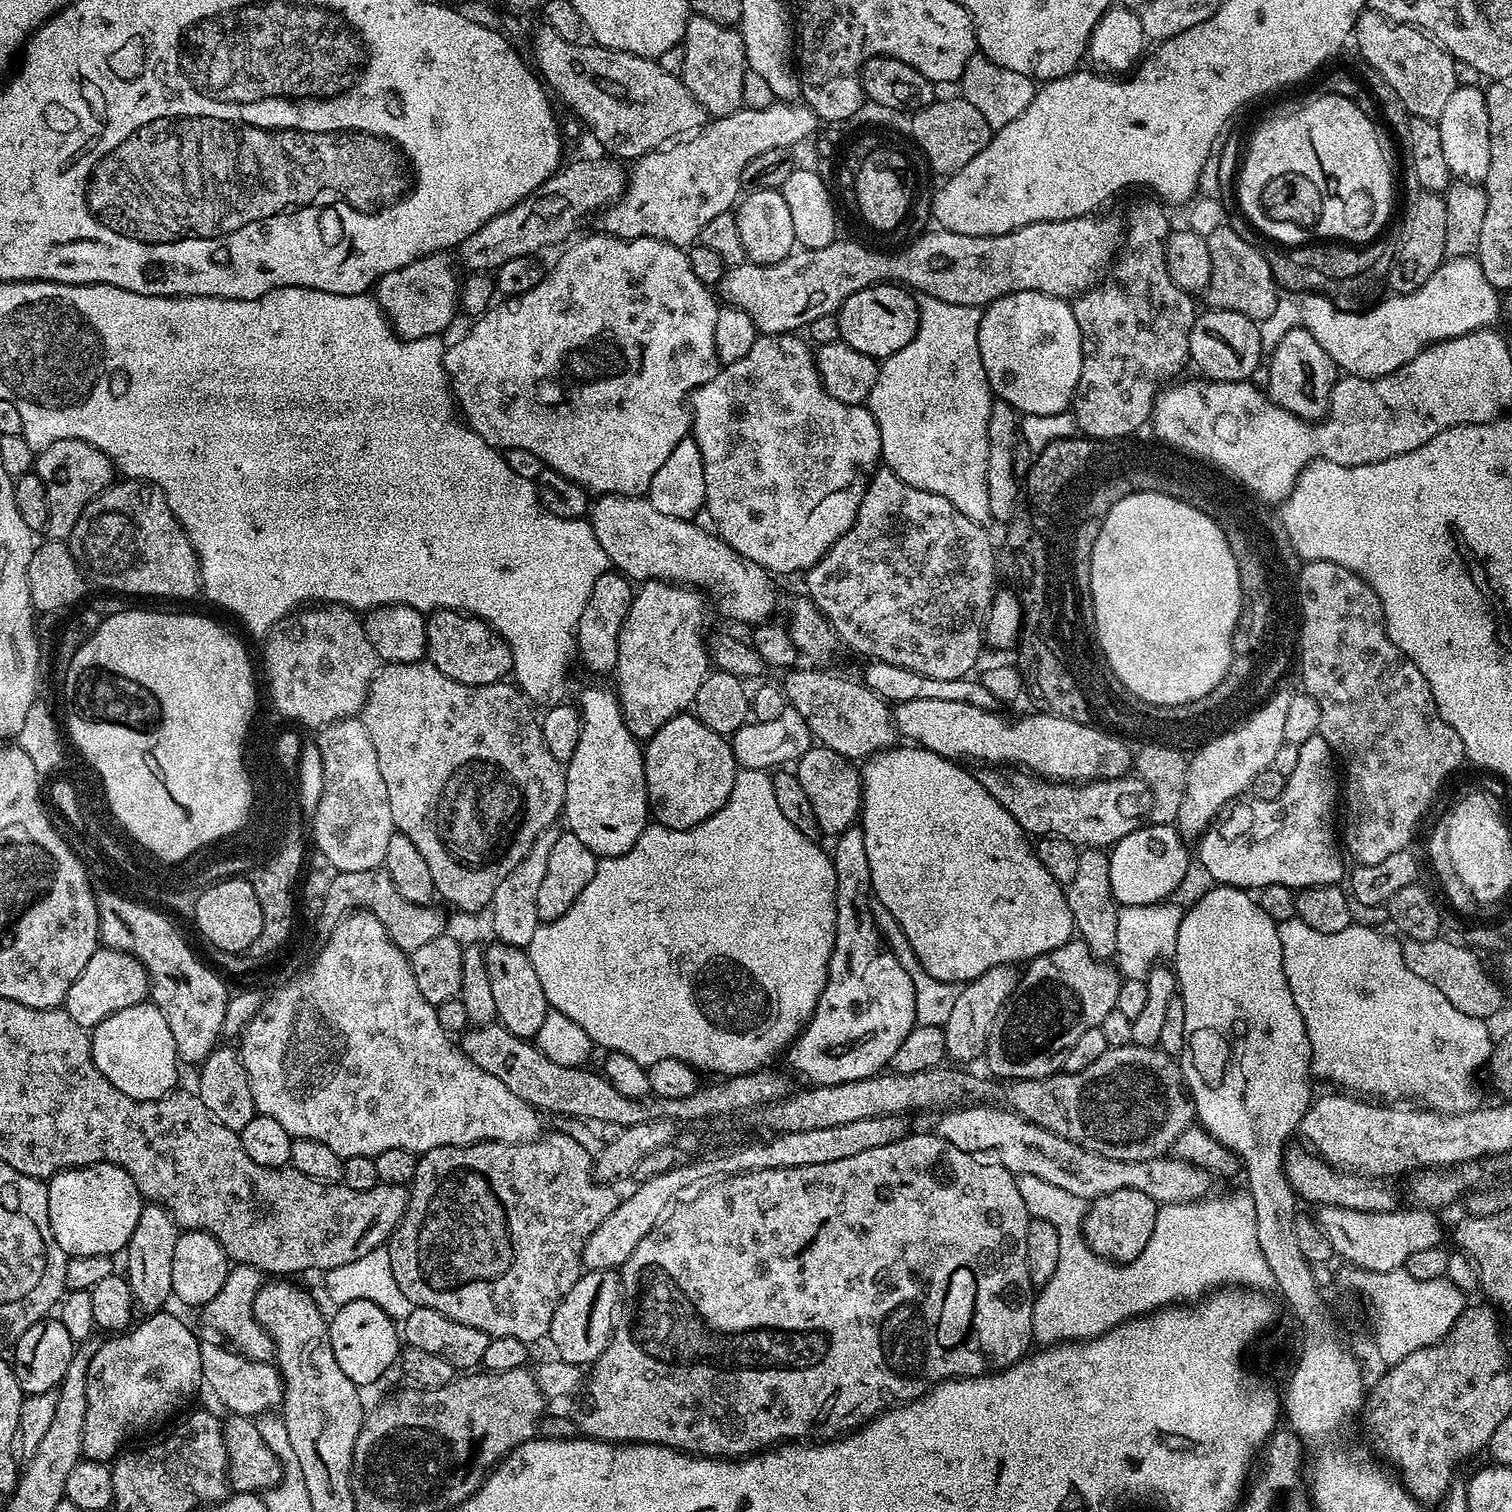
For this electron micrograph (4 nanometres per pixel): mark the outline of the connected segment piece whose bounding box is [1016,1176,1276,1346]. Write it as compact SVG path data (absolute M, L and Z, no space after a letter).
M1034 1176L1019 1177L1016 1185L1018 1194L1022 1194L1022 1202L1026 1202L1029 1217L1050 1222L1050 1226L1058 1230L1058 1266L1050 1282L1035 1293L1032 1301L1032 1339L1037 1345L1095 1340L1124 1320L1147 1316L1158 1308L1195 1302L1225 1286L1247 1286L1252 1290L1276 1288L1274 1274L1270 1274L1270 1266L1266 1266L1266 1258L1262 1254L1262 1246L1258 1246L1254 1202L1247 1191L1232 1192L1229 1196L1212 1194L1184 1204L1159 1205L1154 1218L1154 1234L1150 1242L1146 1242L1146 1250L1142 1250L1131 1264L1117 1264L1114 1260L1097 1256L1083 1238L1086 1201Z

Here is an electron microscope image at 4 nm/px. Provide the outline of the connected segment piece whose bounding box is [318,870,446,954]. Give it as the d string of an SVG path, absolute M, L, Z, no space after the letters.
M387 870L337 872L333 882L330 883L324 916L318 920L319 931L324 934L332 932L339 920L344 919L349 912L357 910L372 912L374 918L378 918L378 922L382 922L389 938L406 954L418 950L418 946L426 946L426 942L443 936L446 932L444 916L436 909L436 906L411 904L406 898L402 898L402 894L398 894L398 886L394 886Z

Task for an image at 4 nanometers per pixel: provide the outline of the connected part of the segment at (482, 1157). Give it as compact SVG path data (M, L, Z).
M564 1130L526 1140L523 1144L503 1144L497 1140L487 1140L481 1144L466 1146L438 1146L417 1159L414 1178L408 1188L408 1209L386 1245L390 1254L390 1266L394 1266L394 1279L398 1281L398 1286L402 1286L402 1294L406 1294L406 1298L410 1298L415 1307L438 1310L438 1314L454 1318L454 1322L462 1322L462 1326L474 1326L474 1330L482 1330L489 1338L518 1338L526 1345L535 1345L535 1340L543 1341L547 1337L550 1318L554 1318L558 1302L582 1275L580 1255L586 1238L590 1238L590 1234L594 1234L594 1230L598 1230L598 1226L602 1226L602 1222L606 1222L606 1218L610 1218L610 1214L616 1209L616 1191L615 1187L601 1184L596 1179L594 1156L587 1153Z

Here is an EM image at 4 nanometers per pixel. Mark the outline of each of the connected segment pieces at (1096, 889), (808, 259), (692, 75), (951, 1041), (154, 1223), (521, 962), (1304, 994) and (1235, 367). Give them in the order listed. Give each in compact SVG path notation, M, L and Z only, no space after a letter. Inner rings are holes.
M1083 849L1078 860L1078 871L1073 881L1065 887L1067 906L1072 923L1087 948L1103 960L1113 959L1117 950L1119 907L1110 886L1108 855L1101 849Z
M1089 214L1086 216L1079 216L1078 218L1070 218L1069 220L1034 222L1030 226L1022 226L1018 230L1007 232L1001 236L954 234L950 230L937 227L935 229L936 232L922 233L913 244L908 244L901 252L892 252L889 256L884 252L875 252L874 249L867 248L866 245L859 244L856 240L844 240L844 238L838 238L830 246L794 250L786 258L782 258L782 262L778 262L777 264L754 264L745 262L727 269L722 278L722 282L718 285L718 292L721 297L724 295L725 298L728 299L725 301L727 301L731 307L741 308L746 314L750 314L750 318L754 322L757 333L765 336L783 336L785 334L799 333L801 330L807 329L808 324L814 322L814 318L822 318L822 314L839 313L842 302L846 302L846 298L850 298L850 294L854 294L863 288L869 288L872 284L883 284L885 282L907 286L917 293L929 296L930 298L938 298L942 302L950 302L954 306L970 306L971 308L979 309L983 309L985 306L993 304L995 300L1002 298L1006 294L1014 294L1015 292L1041 292L1042 294L1050 294L1051 296L1058 296L1061 298L1075 298L1079 296L1080 293L1086 292L1090 288L1095 288L1101 280L1109 275L1110 269L1113 267L1114 261L1122 247L1122 241L1126 235L1126 224L1121 217L1120 220L1116 216L1104 216L1101 220L1099 220L1098 217L1099 215Z
M689 15L688 25L682 41L684 61L680 76L686 90L695 98L709 117L715 118L734 114L744 107L742 98L742 78L748 73L748 59L744 40L735 27L719 24L705 16Z
M1003 964L986 970L986 974L969 980L957 991L954 1010L951 1011L949 1020L943 1026L946 1056L949 1061L976 1060L979 1056L981 1059L985 1055L994 1018L998 1018L1002 1006L1016 988L1017 979L1017 969L1011 964Z
M145 1203L140 1210L138 1226L134 1226L134 1234L126 1249L128 1256L128 1272L126 1279L135 1307L144 1314L161 1311L167 1300L173 1299L172 1271L174 1270L174 1242L178 1235L178 1226L161 1204Z
M492 942L492 945L484 948L484 957L486 971L490 974L490 990L494 993L496 1020L518 1038L523 1040L536 1038L543 1020L548 1016L550 1005L542 990L542 982L538 982L538 974L534 974L534 966L527 951L508 944Z
M1287 920L1278 926L1278 938L1282 942L1282 966L1286 974L1286 982L1290 982L1290 994L1294 994L1294 1002L1298 1011L1302 1013L1302 1022L1306 1022L1306 1034L1310 1038L1312 1047L1312 1070L1317 1077L1337 1084L1337 1089L1348 1094L1355 1094L1360 1098L1375 1098L1380 1102L1396 1102L1401 1096L1401 1101L1415 1102L1434 1112L1451 1114L1454 1112L1471 1112L1481 1103L1480 1096L1476 1093L1476 1071L1487 1065L1492 1056L1494 1036L1488 1033L1488 1024L1483 1020L1462 1014L1438 990L1438 986L1430 986L1430 982L1418 978L1414 970L1406 966L1399 943L1395 944L1388 936L1383 936L1376 928L1367 928L1360 922L1352 923L1346 930L1338 930L1338 934L1322 934L1318 930L1310 930L1306 922L1301 920Z
M1208 308L1196 317L1190 330L1189 361L1201 368L1203 375L1209 380L1222 382L1251 381L1256 367L1260 364L1260 355L1266 349L1260 344L1260 330L1257 321L1246 318L1242 314L1234 314L1230 310Z

